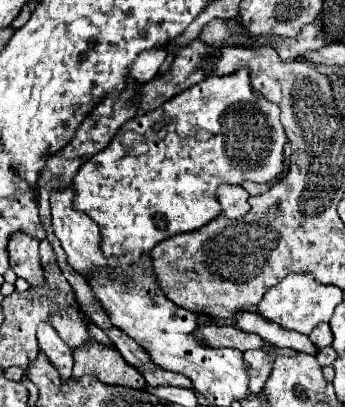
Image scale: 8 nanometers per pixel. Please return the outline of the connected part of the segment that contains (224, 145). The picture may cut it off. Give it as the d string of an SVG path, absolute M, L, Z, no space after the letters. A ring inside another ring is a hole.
M240 68L228 76L208 76L200 84L164 102L158 108L158 114L162 114L164 120L160 130L154 128L160 122L154 118L154 112L128 120L102 152L80 166L72 182L76 192L74 206L100 226L104 254L130 258L126 262L136 262L140 254L150 252L164 238L192 232L216 218L220 214L216 188L220 184L242 184L246 180L264 184L282 172L282 148L286 144L286 134L280 124L280 108L266 98L256 98L252 94L248 68ZM128 130L140 132L150 140L152 146L146 154L130 156L124 150L120 138Z

